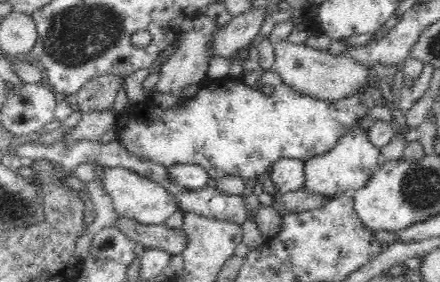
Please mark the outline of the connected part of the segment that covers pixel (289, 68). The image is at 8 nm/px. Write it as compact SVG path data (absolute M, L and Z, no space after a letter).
M293 20L275 24L269 35L275 52L274 64L271 69L275 70L280 79L287 83L296 92L309 94L310 96L329 101L345 99L356 91L365 87L373 75L368 66L358 62L344 50L340 55L333 55L329 50L317 50L305 44L292 43L287 39L293 29Z

